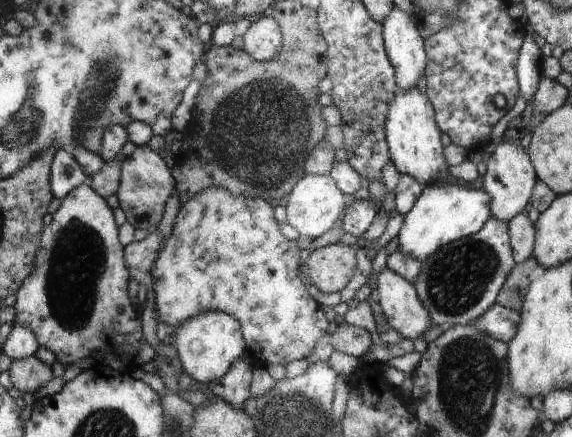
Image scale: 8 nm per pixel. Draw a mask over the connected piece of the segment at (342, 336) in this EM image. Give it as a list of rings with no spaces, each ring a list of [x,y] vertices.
[[[338,323],[331,332],[330,344],[334,351],[362,359],[372,346],[371,334],[364,328]]]

